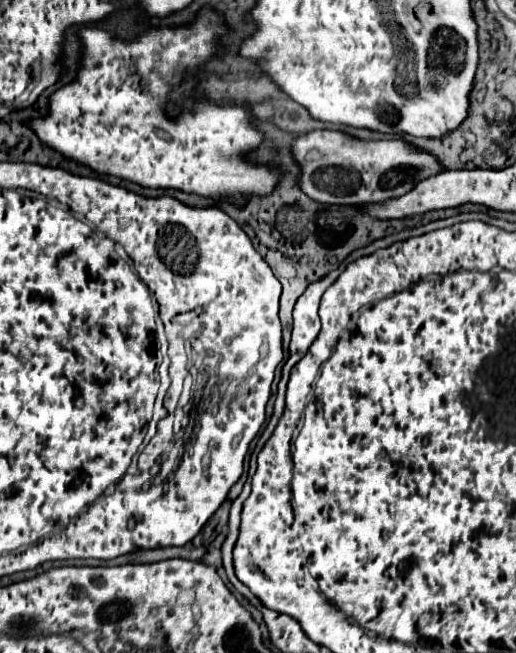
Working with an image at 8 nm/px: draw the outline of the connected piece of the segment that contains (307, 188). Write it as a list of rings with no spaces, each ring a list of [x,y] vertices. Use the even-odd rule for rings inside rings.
[[[312,130],[292,144],[294,158],[302,166],[300,186],[316,202],[324,204],[374,204],[400,198],[420,180],[436,176],[446,168],[434,154],[398,140],[360,140],[338,130]]]

